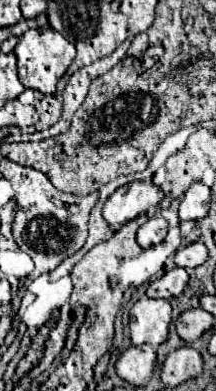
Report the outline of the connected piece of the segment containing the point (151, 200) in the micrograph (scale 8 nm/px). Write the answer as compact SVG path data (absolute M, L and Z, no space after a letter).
M134 181L116 189L116 193L104 203L102 213L112 227L118 227L140 213L146 213L150 207L158 207L162 197L162 189L152 181Z

